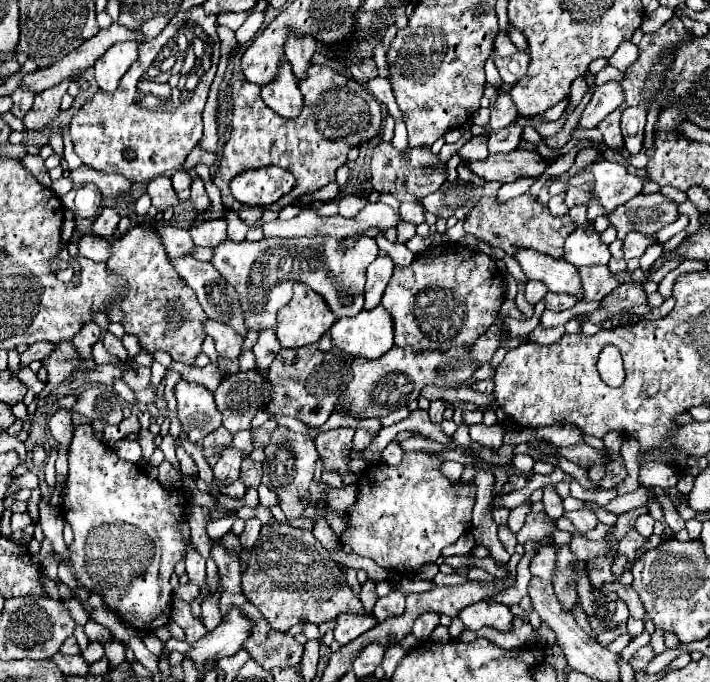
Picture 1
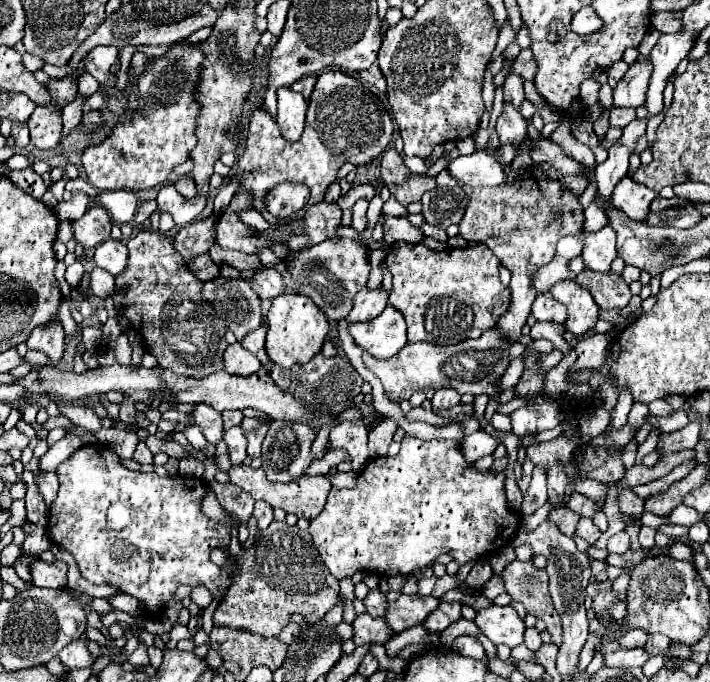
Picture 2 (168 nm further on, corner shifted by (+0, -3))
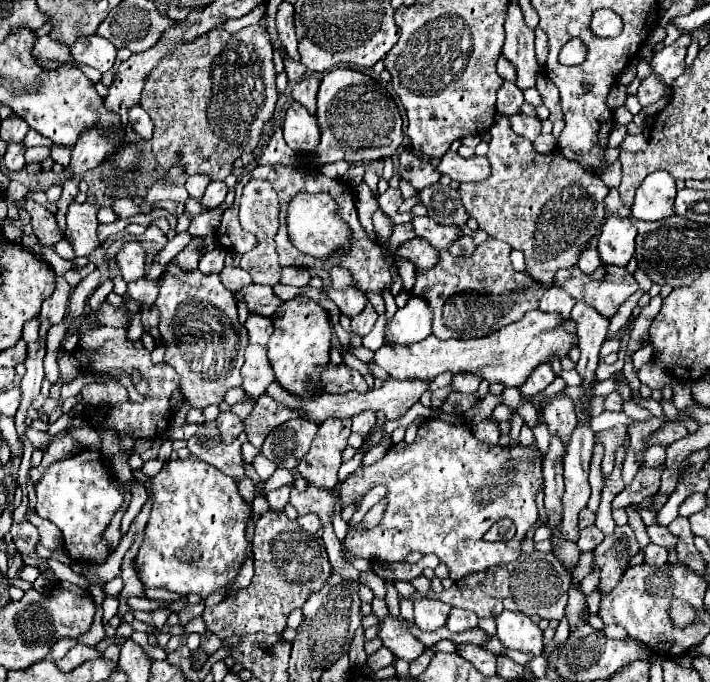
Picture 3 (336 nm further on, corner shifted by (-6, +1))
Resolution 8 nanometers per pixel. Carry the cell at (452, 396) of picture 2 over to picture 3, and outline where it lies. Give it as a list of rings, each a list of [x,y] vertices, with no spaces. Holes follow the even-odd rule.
[[[456,374],[452,386],[454,386],[456,392],[468,392],[468,394],[474,394],[474,392],[478,390],[480,382],[482,382],[482,378],[478,378],[476,374]]]

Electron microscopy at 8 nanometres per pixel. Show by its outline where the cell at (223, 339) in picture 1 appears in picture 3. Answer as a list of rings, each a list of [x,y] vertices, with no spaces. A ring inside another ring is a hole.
[[[250,344],[246,348],[246,362],[242,366],[242,388],[252,398],[258,398],[266,392],[266,388],[274,382],[274,372],[270,370],[270,362],[266,356],[266,348],[258,344]]]

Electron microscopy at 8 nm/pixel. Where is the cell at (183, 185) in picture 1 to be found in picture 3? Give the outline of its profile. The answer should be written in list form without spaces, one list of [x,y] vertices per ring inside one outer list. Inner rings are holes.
[[[198,174],[198,176],[190,176],[190,178],[186,180],[186,190],[190,192],[192,198],[200,200],[202,194],[206,192],[206,186],[208,186],[208,184],[210,184],[210,178],[206,178],[206,176],[202,176],[202,174]]]

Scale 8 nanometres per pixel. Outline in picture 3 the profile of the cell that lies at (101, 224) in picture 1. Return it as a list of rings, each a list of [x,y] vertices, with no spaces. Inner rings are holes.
[[[72,202],[66,212],[66,240],[74,248],[74,256],[90,256],[92,250],[100,246],[96,228],[98,228],[98,208],[90,202],[78,204]]]

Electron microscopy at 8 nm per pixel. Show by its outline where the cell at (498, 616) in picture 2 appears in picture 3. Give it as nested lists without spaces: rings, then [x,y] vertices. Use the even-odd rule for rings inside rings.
[[[504,610],[498,618],[498,638],[506,648],[540,656],[544,652],[544,632],[524,612]]]

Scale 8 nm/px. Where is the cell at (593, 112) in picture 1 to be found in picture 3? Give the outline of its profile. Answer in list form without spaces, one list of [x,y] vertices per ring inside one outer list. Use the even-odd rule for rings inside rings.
[[[684,32],[672,46],[666,46],[664,50],[656,52],[652,58],[652,72],[658,74],[666,84],[672,84],[686,70],[684,58],[690,42],[692,42],[692,34]]]

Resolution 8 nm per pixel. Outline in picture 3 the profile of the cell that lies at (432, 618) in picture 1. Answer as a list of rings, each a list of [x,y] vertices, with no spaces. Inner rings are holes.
[[[452,608],[446,628],[448,628],[450,632],[456,632],[456,634],[458,634],[458,632],[472,630],[472,628],[478,628],[478,616],[476,616],[474,612],[468,612],[468,610]]]

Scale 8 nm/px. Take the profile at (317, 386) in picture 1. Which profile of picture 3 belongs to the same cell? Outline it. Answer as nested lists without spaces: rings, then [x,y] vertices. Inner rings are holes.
[[[328,364],[320,378],[322,378],[322,388],[328,394],[346,394],[352,390],[364,394],[368,390],[364,376],[358,370],[348,368],[346,364],[340,364],[340,366]]]

